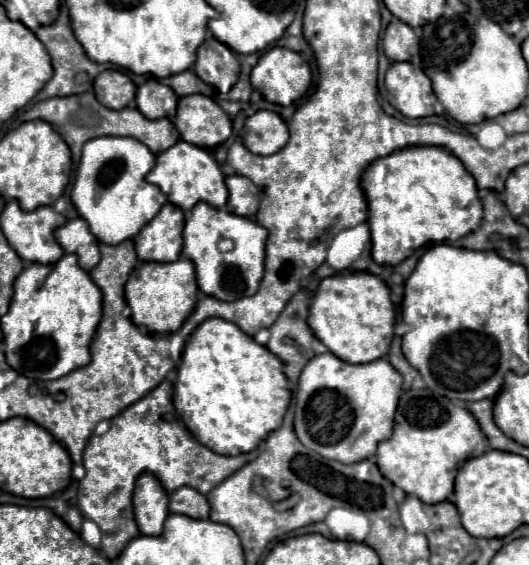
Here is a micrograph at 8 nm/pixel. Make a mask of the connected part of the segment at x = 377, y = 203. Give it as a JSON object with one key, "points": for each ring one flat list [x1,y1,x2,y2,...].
{"points":[[406,147,376,159,362,177,368,201,372,257,380,265,398,265,426,243,456,241,478,229,482,203,474,177,444,147]]}

